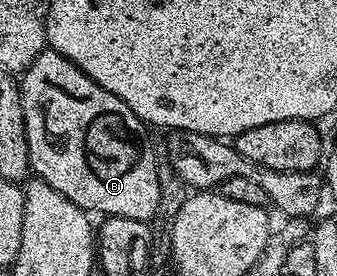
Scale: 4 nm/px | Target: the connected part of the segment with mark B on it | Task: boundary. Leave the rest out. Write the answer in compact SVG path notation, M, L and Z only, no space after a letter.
M49 47L43 49L42 54L21 74L20 92L24 111L24 131L28 139L28 159L37 180L48 183L48 187L56 187L56 191L60 191L60 195L64 195L64 199L72 199L72 203L76 203L81 209L85 209L91 214L102 213L101 215L106 217L123 217L147 223L153 222L153 217L158 213L158 204L162 201L162 181L158 178L158 161L154 158L153 147L146 142L147 126L131 111L128 103L124 103L119 97L112 95L112 91L104 91L104 87L100 87L100 83L88 79L88 75L84 75L84 71L80 71L80 67L76 67L76 63L72 63L67 57Z

